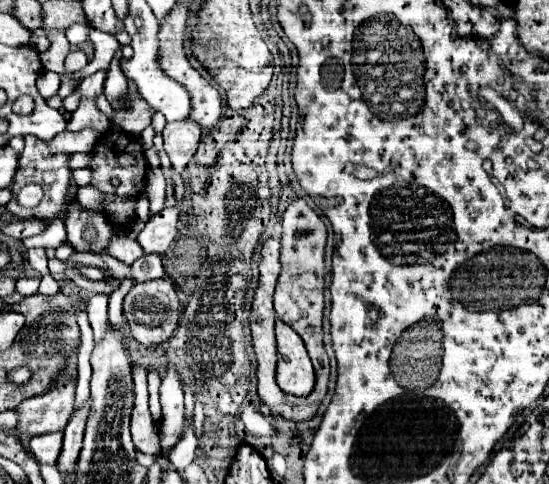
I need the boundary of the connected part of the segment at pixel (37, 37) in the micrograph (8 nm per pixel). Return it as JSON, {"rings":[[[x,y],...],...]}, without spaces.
{"rings":[[[39,28],[39,30],[35,30],[35,32],[31,34],[29,44],[31,44],[37,52],[45,52],[45,50],[49,48],[49,40],[47,40],[47,36],[45,36],[45,32],[43,32],[41,28]]]}

